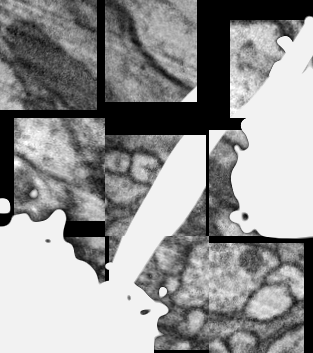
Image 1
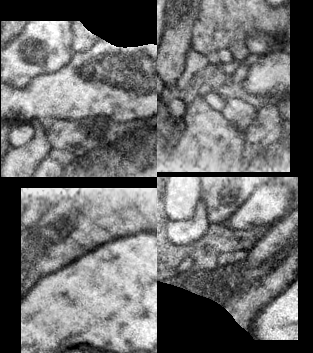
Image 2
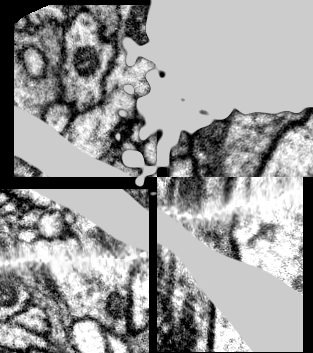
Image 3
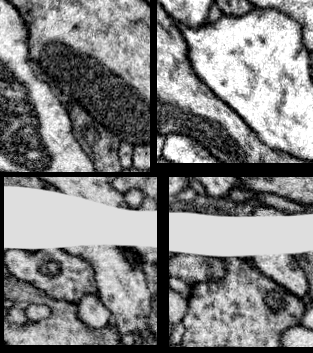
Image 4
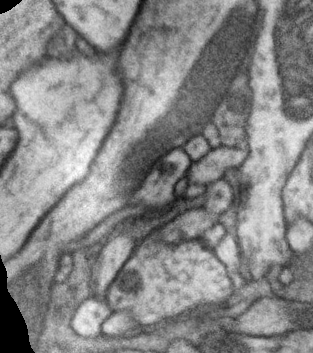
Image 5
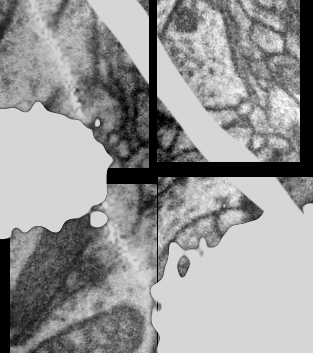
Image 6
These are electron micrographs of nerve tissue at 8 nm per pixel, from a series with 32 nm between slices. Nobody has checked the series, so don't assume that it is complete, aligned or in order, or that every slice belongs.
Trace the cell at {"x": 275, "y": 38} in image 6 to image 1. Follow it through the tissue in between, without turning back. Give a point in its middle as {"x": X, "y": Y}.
{"x": 244, "y": 345}

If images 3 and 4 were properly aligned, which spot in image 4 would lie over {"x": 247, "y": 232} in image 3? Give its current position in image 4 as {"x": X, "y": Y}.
{"x": 273, "y": 134}

